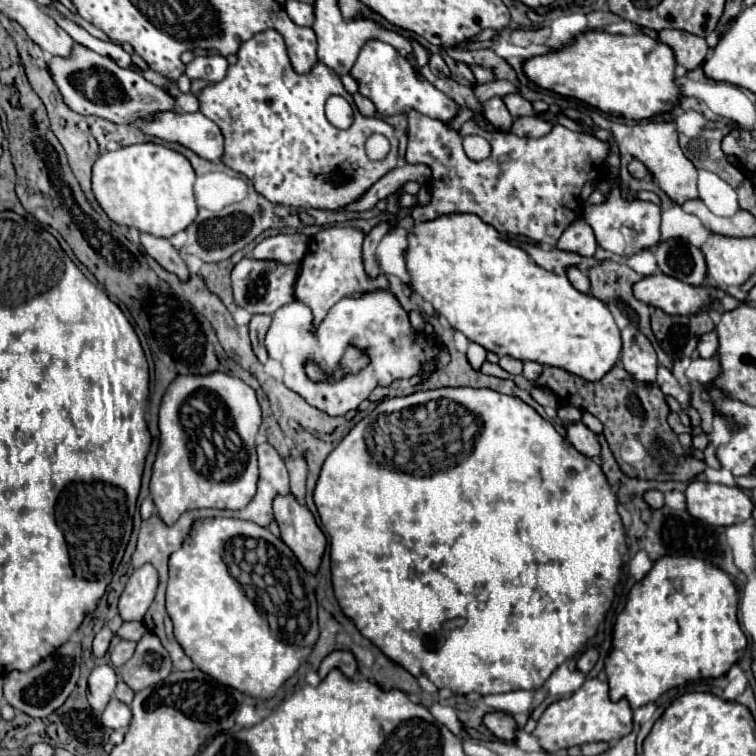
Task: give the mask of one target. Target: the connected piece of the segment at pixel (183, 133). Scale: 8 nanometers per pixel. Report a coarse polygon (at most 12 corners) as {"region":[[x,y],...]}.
{"region":[[156,111],[132,125],[218,163],[220,129],[198,111]]}

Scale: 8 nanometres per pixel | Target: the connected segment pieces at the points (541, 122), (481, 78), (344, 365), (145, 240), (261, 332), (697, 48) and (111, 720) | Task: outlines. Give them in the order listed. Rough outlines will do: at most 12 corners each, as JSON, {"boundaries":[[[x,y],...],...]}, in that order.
{"boundaries":[[[518,117],[512,133],[542,137],[554,127],[542,117]],[[468,65],[476,85],[496,81],[490,69]],[[348,349],[340,373],[356,373],[368,357],[358,349]],[[140,233],[144,251],[166,271],[188,279],[188,267],[164,237]],[[252,315],[252,349],[260,363],[268,361],[264,335],[270,315]],[[664,29],[658,39],[674,49],[678,65],[698,67],[710,51],[704,37]],[[110,699],[102,723],[110,729],[130,725],[132,711],[126,703]]]}

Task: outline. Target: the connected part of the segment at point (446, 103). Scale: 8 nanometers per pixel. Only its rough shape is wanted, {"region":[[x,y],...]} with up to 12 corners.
{"region":[[370,39],[352,77],[380,115],[450,121],[460,107]]}

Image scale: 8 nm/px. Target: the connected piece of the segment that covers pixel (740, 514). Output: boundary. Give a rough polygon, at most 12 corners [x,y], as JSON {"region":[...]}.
{"region":[[692,481],[688,513],[728,527],[752,517],[740,487]]}

